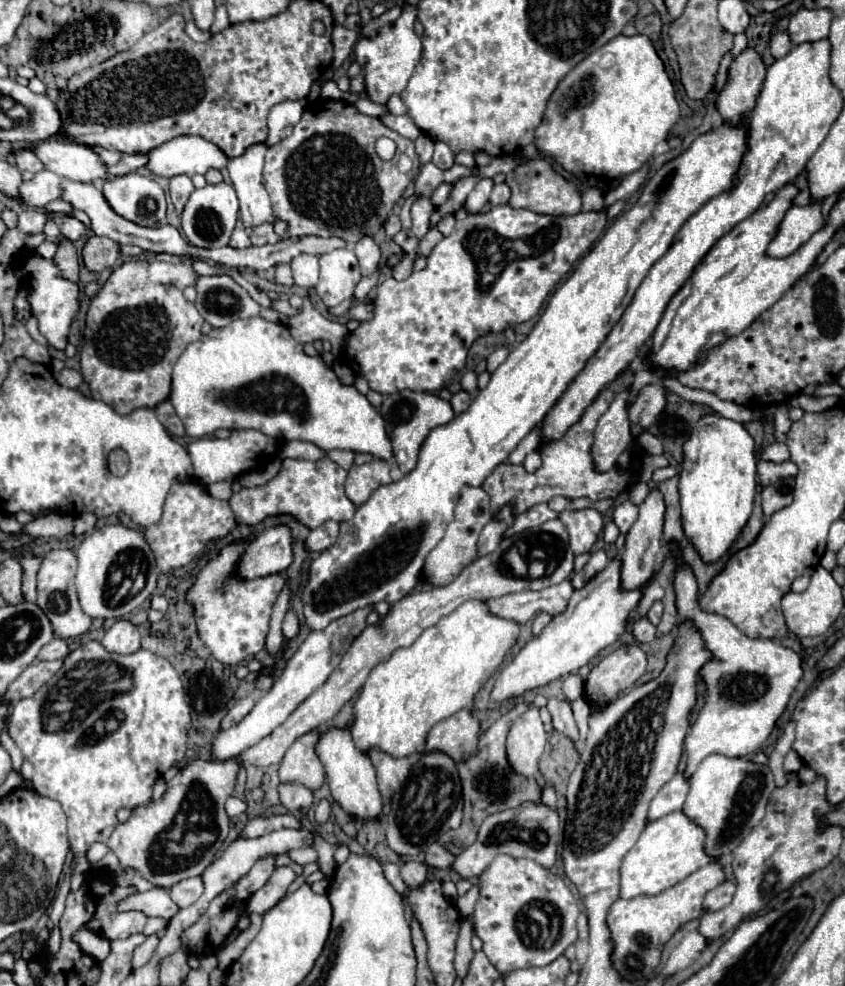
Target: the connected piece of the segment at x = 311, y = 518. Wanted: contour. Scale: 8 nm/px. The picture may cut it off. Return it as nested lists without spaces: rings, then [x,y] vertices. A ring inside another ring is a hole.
[[[330,457],[314,461],[284,459],[280,473],[266,485],[254,489],[240,489],[230,497],[230,507],[240,523],[256,525],[268,515],[290,513],[302,521],[308,529],[320,527],[324,521],[350,521],[354,517],[356,505],[346,497],[345,480],[348,472],[338,467]]]

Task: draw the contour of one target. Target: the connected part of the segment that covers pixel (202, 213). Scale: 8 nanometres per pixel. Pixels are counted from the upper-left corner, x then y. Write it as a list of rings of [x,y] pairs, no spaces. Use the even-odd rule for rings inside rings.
[[[222,181],[216,185],[206,185],[194,189],[184,211],[182,211],[182,229],[188,241],[196,247],[224,247],[230,241],[234,225],[238,221],[238,197],[230,183]]]

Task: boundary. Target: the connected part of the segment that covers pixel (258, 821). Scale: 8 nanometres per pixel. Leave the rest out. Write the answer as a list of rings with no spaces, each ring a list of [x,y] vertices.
[[[290,813],[274,815],[274,817],[256,817],[256,819],[246,823],[242,837],[260,837],[264,833],[284,829],[284,827],[300,827],[300,821]]]

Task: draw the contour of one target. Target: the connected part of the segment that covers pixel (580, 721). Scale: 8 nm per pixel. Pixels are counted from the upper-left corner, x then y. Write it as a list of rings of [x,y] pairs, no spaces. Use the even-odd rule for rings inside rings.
[[[580,697],[576,701],[572,701],[572,709],[574,709],[574,717],[576,717],[576,725],[580,729],[580,739],[584,741],[586,739],[586,733],[588,733],[588,715],[590,715],[590,703]]]

